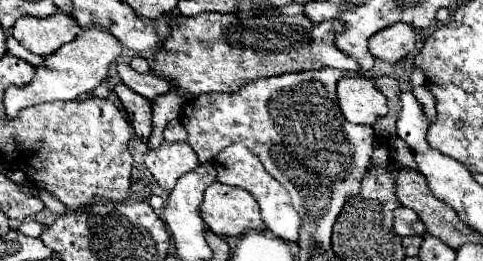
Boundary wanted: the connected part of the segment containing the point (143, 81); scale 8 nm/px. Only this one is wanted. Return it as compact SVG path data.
M117 62L117 72L119 72L119 78L121 78L123 84L127 84L133 92L141 94L147 100L169 92L169 88L167 88L169 84L163 78L155 78L151 72L149 74L139 74L125 62Z

